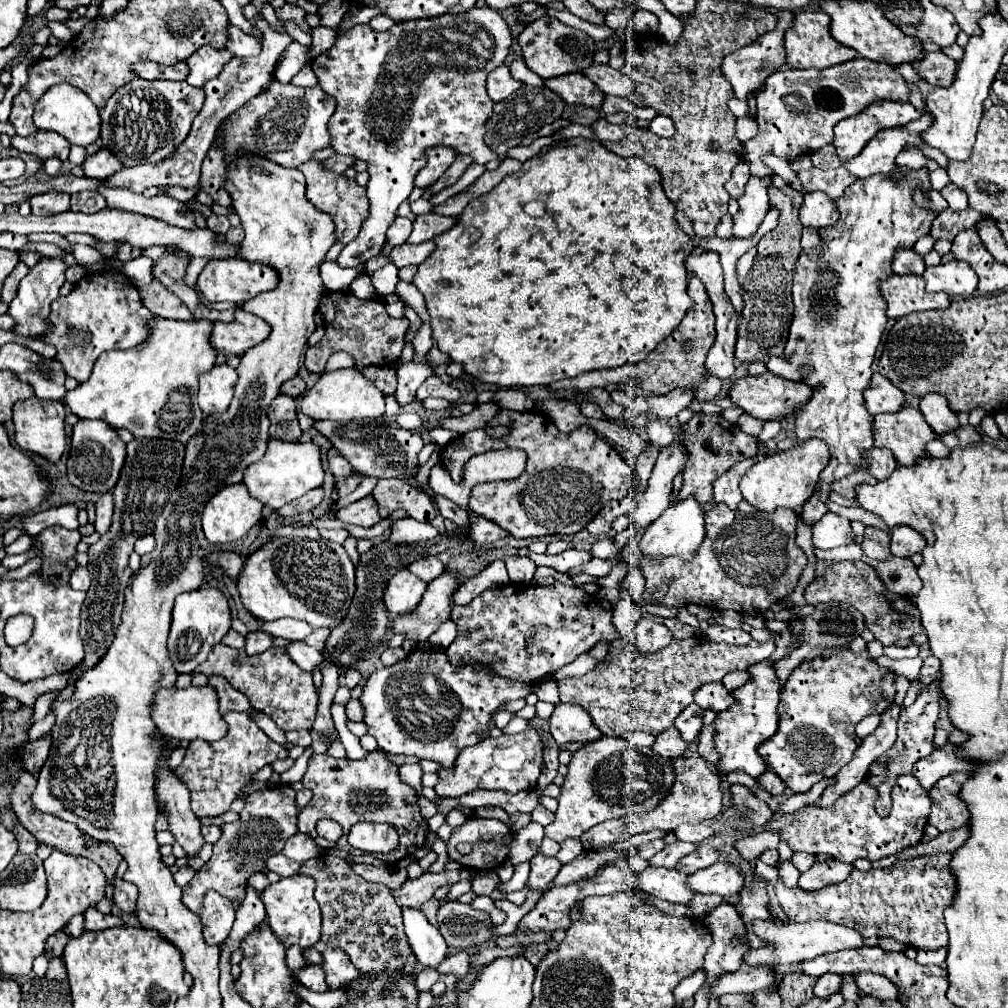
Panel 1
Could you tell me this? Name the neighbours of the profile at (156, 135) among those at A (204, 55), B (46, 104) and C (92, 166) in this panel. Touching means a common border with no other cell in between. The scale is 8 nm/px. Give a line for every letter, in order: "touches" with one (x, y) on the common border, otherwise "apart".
A: touches (193, 85)
B: touches (101, 122)
C: touches (115, 156)

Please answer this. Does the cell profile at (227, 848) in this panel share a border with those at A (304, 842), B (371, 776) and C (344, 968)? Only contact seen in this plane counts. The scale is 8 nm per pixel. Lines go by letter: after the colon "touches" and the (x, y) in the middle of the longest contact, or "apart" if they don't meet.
A: touches (286, 841)
B: touches (297, 823)
C: apart

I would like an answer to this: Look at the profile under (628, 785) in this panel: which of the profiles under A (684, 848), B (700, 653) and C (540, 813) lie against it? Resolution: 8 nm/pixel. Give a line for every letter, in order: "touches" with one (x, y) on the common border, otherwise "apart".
A: apart
B: touches (613, 737)
C: touches (553, 821)

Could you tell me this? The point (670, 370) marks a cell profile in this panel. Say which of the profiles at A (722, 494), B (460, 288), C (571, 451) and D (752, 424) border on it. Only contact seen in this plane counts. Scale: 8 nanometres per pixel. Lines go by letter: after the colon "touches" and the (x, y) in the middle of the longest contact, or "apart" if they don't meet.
A: apart
B: touches (647, 353)
C: apart
D: apart

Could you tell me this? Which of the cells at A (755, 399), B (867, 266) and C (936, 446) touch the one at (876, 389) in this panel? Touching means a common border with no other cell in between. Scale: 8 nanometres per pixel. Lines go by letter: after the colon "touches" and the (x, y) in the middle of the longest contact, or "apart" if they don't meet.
A: apart
B: touches (864, 398)
C: apart

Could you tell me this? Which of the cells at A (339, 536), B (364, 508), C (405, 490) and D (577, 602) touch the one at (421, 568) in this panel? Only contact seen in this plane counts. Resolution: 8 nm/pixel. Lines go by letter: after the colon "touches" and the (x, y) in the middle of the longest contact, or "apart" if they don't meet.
A: apart
B: apart
C: apart
D: apart

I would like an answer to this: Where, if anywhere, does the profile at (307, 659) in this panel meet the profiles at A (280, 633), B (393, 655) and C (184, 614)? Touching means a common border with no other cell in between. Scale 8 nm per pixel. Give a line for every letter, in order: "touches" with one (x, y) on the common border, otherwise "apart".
A: touches (293, 640)
B: apart
C: apart

